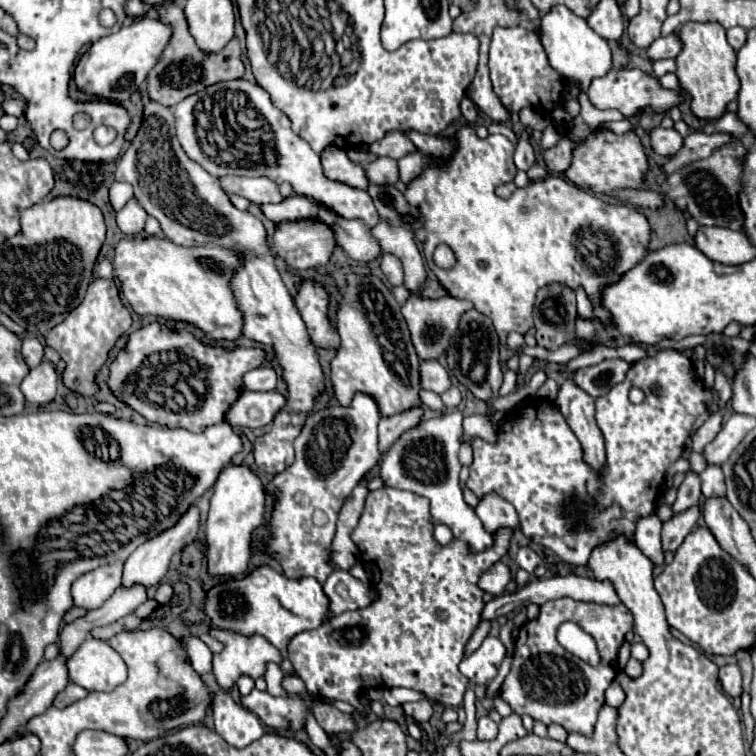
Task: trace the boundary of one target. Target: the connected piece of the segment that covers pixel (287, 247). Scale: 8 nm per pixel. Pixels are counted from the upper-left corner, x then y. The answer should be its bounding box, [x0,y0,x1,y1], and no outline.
[274,218,334,270]

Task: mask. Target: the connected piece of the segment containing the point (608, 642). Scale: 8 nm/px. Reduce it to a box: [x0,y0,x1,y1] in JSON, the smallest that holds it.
[502,598,632,734]

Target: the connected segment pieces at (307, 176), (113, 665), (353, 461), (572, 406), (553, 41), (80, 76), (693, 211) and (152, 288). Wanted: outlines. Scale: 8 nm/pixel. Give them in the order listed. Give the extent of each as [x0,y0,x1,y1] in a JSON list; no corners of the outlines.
[[174,80,380,228],[66,638,126,690],[254,392,382,584],[556,378,604,470],[540,6,612,92],[74,18,172,104],[662,140,746,232],[112,236,242,340]]

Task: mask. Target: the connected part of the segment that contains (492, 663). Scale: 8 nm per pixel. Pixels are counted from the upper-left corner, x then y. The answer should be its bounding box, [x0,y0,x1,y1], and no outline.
[460,636,504,684]

